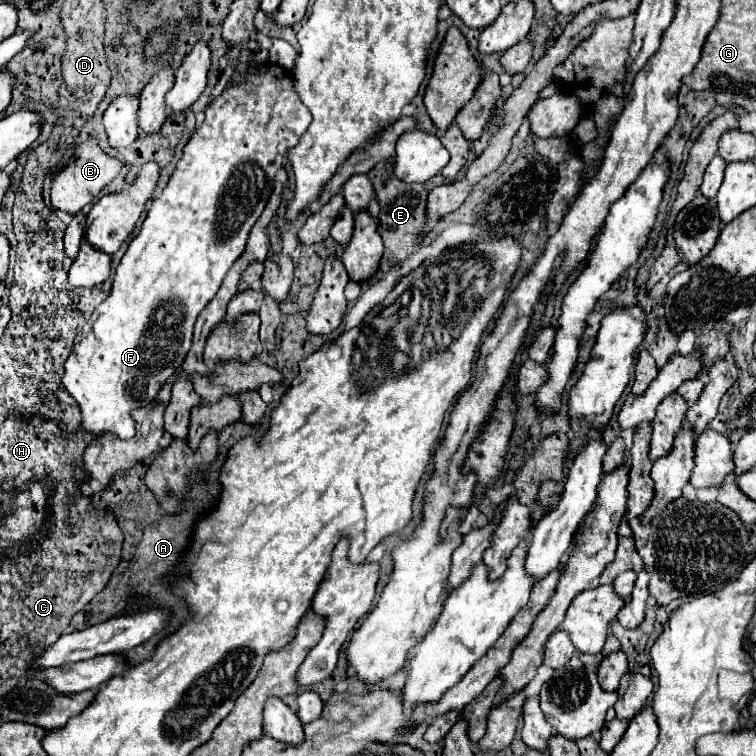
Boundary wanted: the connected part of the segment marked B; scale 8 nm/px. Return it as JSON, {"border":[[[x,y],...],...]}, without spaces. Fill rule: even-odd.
{"border":[[[94,140],[76,146],[74,156],[68,162],[68,166],[54,176],[52,190],[50,190],[52,206],[56,210],[62,210],[62,212],[74,216],[84,206],[88,206],[94,198],[98,198],[98,194],[120,174],[120,168],[122,168],[122,162],[112,158],[112,156],[108,156],[108,154],[104,154]]]}

